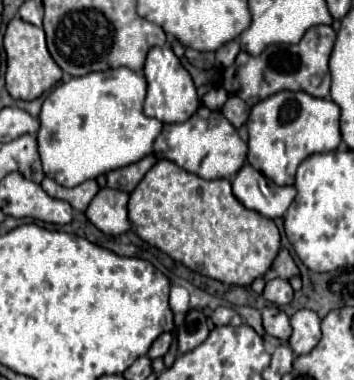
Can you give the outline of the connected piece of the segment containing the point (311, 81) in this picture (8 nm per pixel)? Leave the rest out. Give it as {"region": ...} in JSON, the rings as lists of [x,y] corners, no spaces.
{"region":[[[313,26],[297,44],[275,44],[263,50],[259,56],[249,56],[241,52],[235,64],[223,72],[221,84],[231,94],[243,98],[247,106],[255,106],[263,98],[277,94],[281,90],[307,92],[315,98],[327,98],[331,76],[329,76],[329,56],[335,44],[335,32],[331,26]]]}

